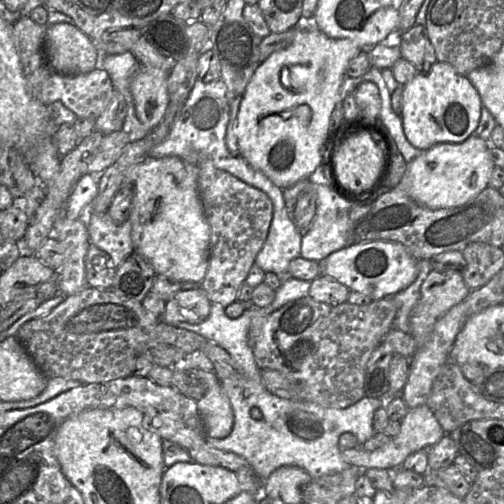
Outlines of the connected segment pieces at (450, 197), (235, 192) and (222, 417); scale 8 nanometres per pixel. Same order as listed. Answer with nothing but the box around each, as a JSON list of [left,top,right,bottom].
[[397,134,495,208],[198,159,273,308],[197,370,234,438]]

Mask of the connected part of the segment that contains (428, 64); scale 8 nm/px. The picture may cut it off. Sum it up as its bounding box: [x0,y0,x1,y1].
[401,24,437,73]

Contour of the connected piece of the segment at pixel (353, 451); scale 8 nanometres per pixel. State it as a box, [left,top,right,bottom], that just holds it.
[341,404,445,470]

